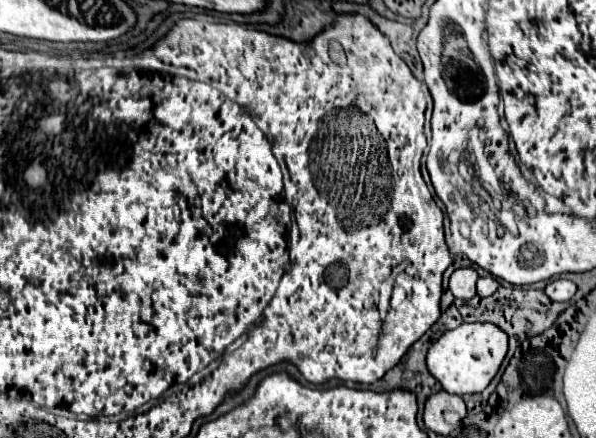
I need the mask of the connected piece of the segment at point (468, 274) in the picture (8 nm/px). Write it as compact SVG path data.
M463 267L463 269L455 269L451 279L449 279L449 289L457 299L471 299L477 295L475 283L477 283L479 275L473 267Z

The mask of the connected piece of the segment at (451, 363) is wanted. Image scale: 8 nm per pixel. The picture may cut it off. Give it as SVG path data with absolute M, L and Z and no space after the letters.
M463 323L453 331L443 333L427 353L429 373L455 395L481 393L497 375L507 353L507 335L493 323Z

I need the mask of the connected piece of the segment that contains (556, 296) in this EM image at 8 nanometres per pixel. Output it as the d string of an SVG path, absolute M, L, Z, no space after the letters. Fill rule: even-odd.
M555 279L545 287L547 297L553 301L569 301L575 295L575 291L577 291L577 285L569 279Z

